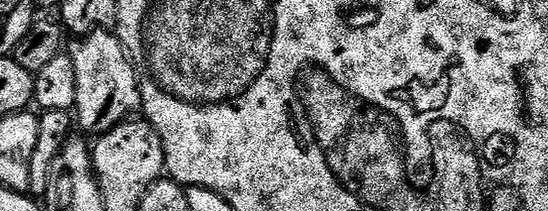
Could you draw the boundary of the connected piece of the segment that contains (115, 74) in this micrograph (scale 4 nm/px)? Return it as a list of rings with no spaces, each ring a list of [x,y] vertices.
[[[101,30],[73,39],[70,55],[78,74],[74,116],[79,127],[81,124],[88,132],[103,134],[141,111],[138,69],[115,31]]]

